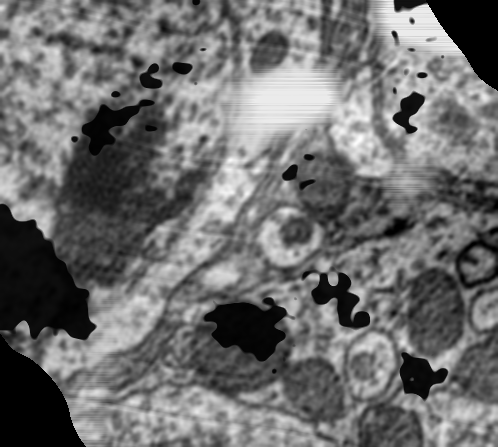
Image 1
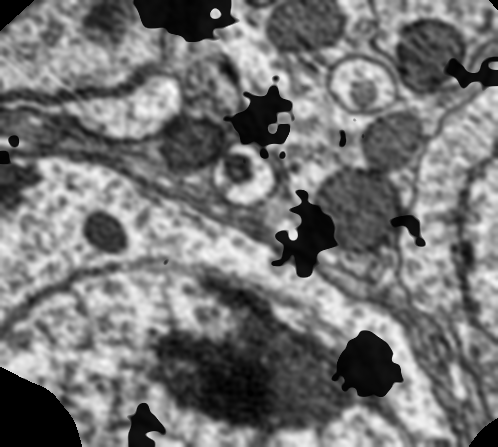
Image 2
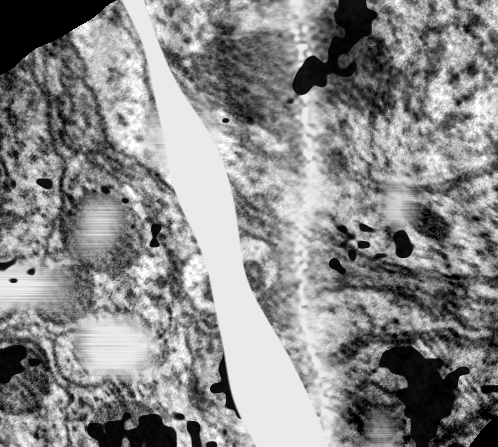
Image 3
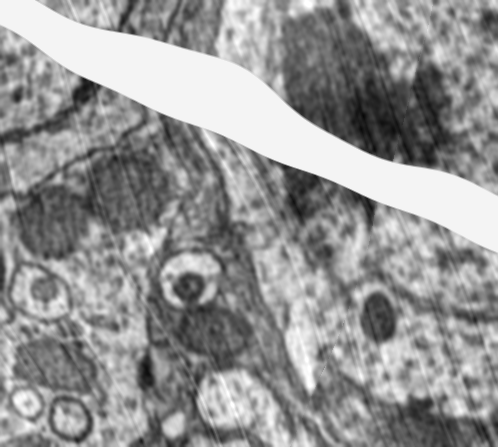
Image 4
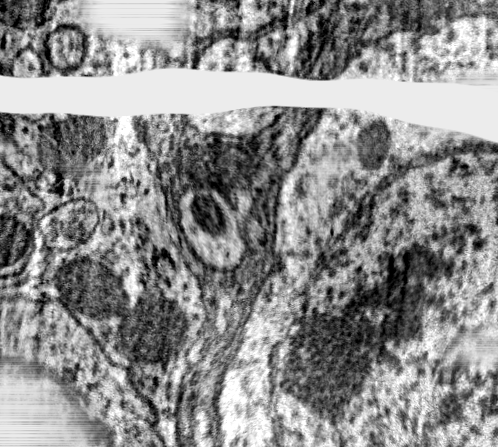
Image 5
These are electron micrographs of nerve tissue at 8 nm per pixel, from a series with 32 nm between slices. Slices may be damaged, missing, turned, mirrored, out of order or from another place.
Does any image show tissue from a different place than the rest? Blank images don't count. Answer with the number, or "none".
none

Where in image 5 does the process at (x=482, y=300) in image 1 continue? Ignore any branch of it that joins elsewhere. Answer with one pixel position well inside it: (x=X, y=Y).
(x=26, y=65)

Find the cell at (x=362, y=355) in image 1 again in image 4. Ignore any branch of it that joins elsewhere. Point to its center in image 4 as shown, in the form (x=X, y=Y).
(x=41, y=297)

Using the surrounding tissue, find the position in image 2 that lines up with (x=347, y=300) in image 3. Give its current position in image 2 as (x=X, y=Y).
(x=138, y=128)

